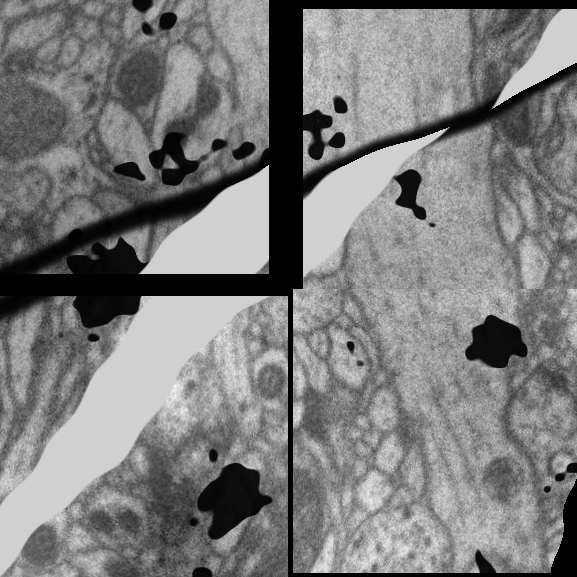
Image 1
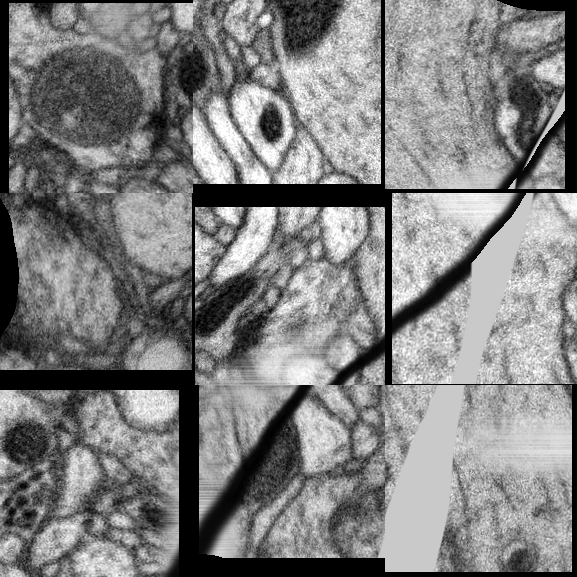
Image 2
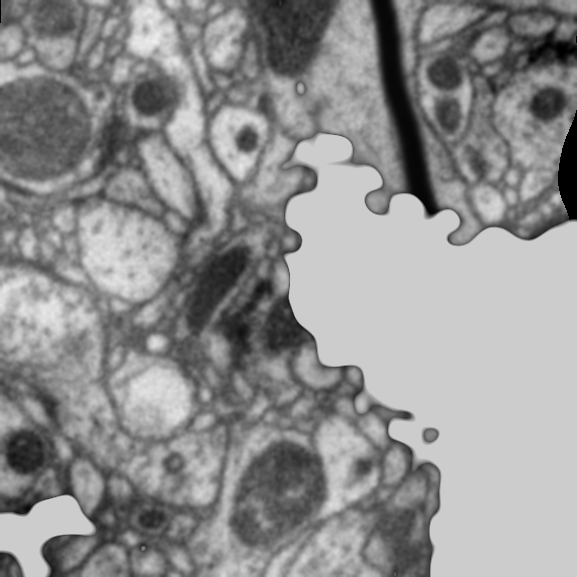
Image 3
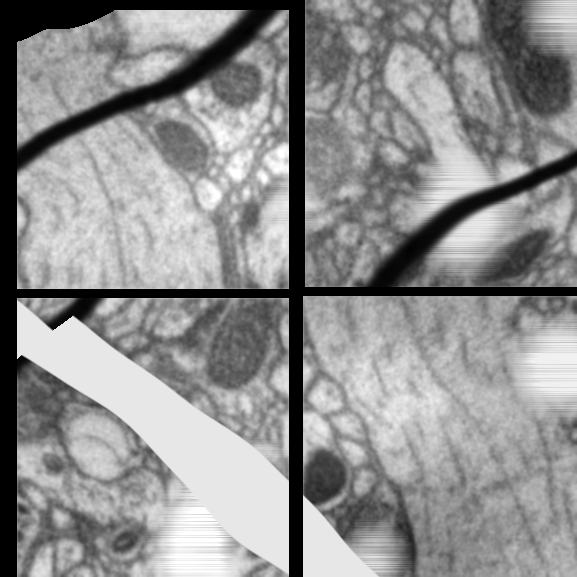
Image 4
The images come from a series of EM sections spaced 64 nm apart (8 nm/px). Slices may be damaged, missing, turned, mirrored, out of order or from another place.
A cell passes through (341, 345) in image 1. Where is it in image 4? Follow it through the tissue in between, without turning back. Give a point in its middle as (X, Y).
(327, 397)

